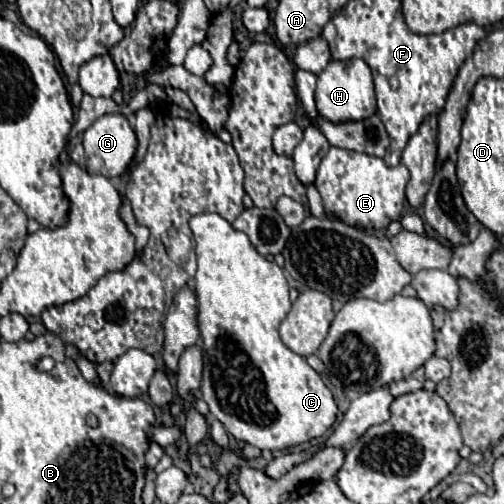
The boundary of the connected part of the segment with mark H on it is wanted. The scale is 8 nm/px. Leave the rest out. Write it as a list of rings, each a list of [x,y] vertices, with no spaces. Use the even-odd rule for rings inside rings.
[[[348,59],[348,61],[330,61],[328,67],[318,75],[316,87],[316,107],[322,117],[328,121],[360,121],[372,117],[376,113],[376,97],[372,71],[364,63],[364,59]]]

